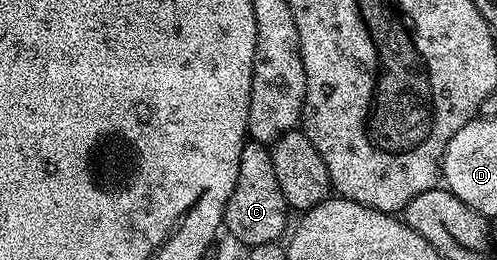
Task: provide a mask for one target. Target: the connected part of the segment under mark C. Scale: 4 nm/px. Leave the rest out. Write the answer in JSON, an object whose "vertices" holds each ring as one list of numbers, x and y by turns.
{"vertices":[[248,142,241,150,241,166,237,170,237,186,225,206,223,226,243,244,274,244,284,239,289,209,281,186,277,186,277,174,273,171,271,149,266,144]]}

